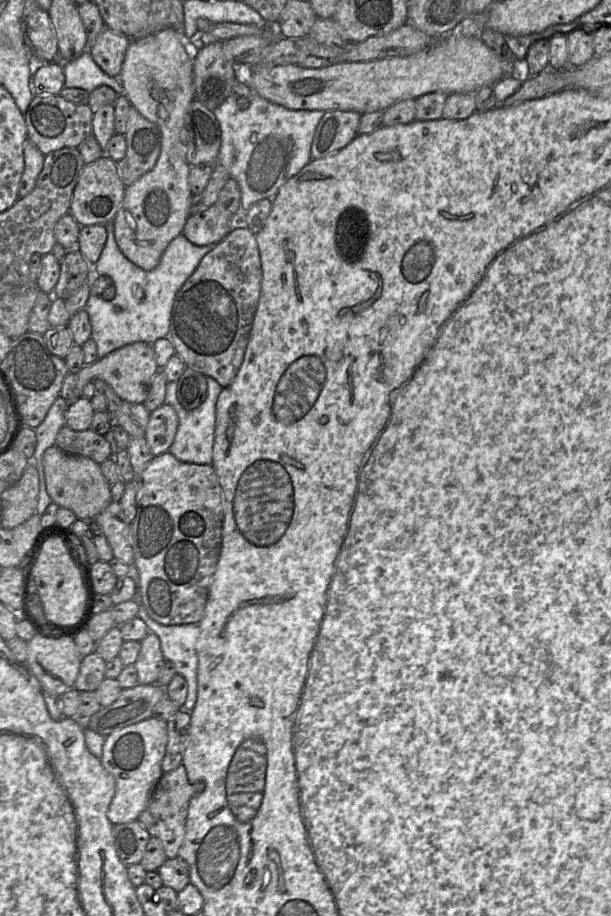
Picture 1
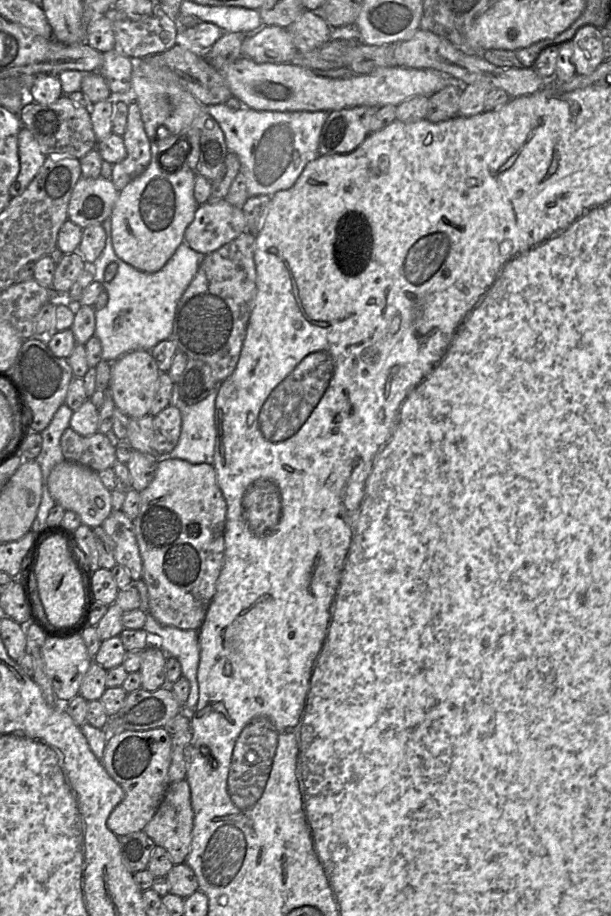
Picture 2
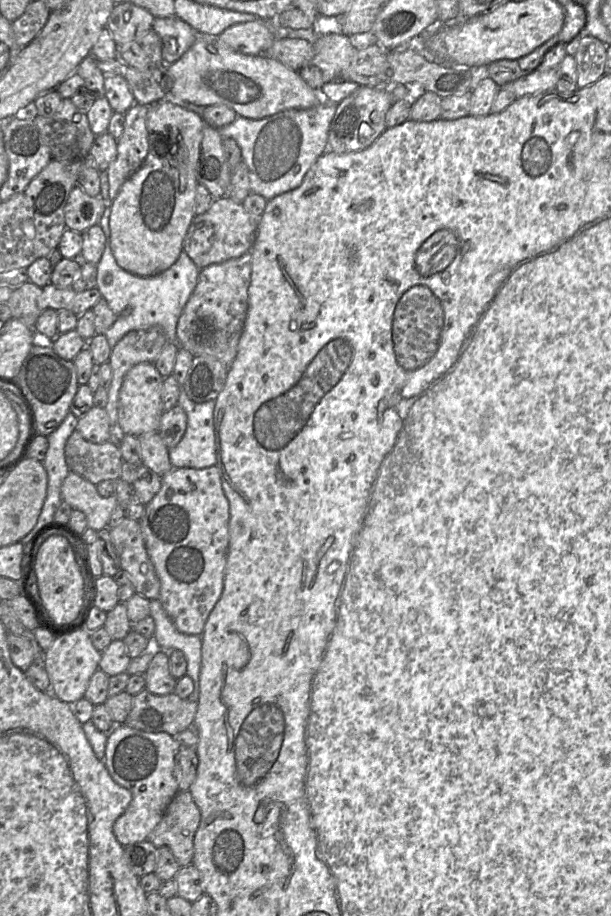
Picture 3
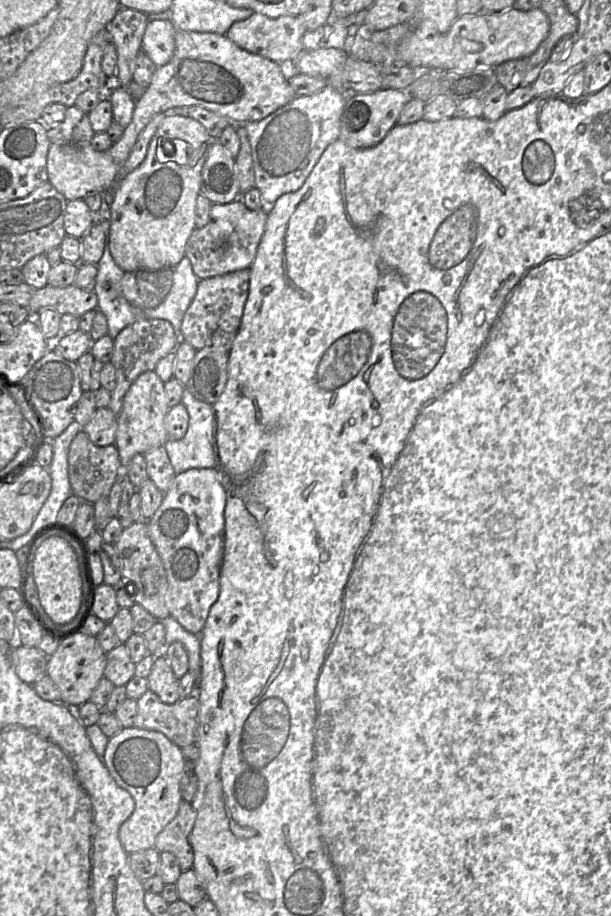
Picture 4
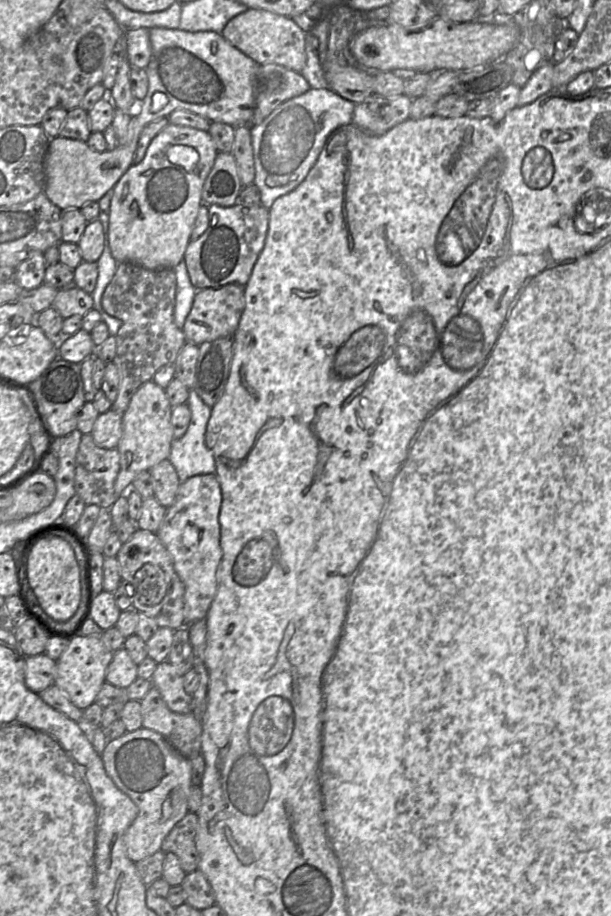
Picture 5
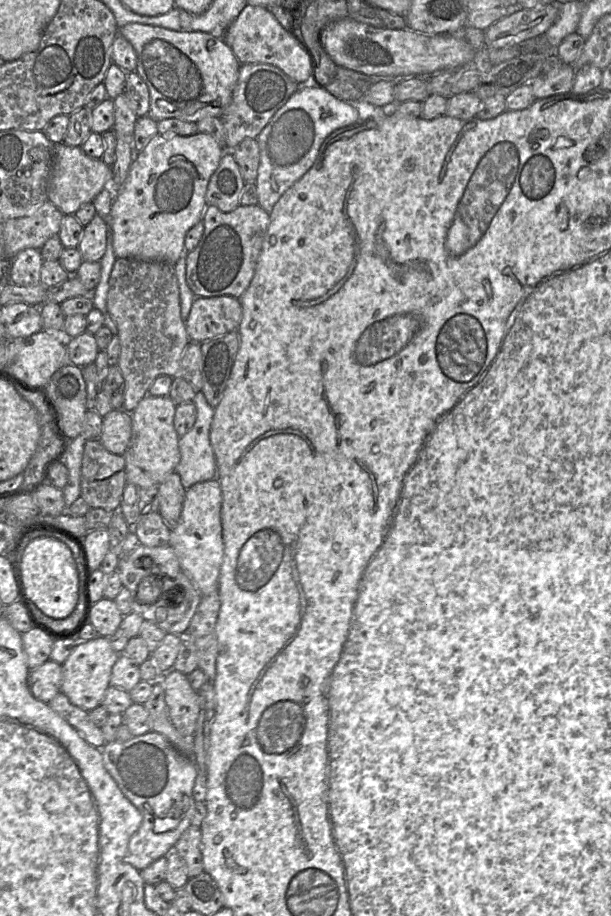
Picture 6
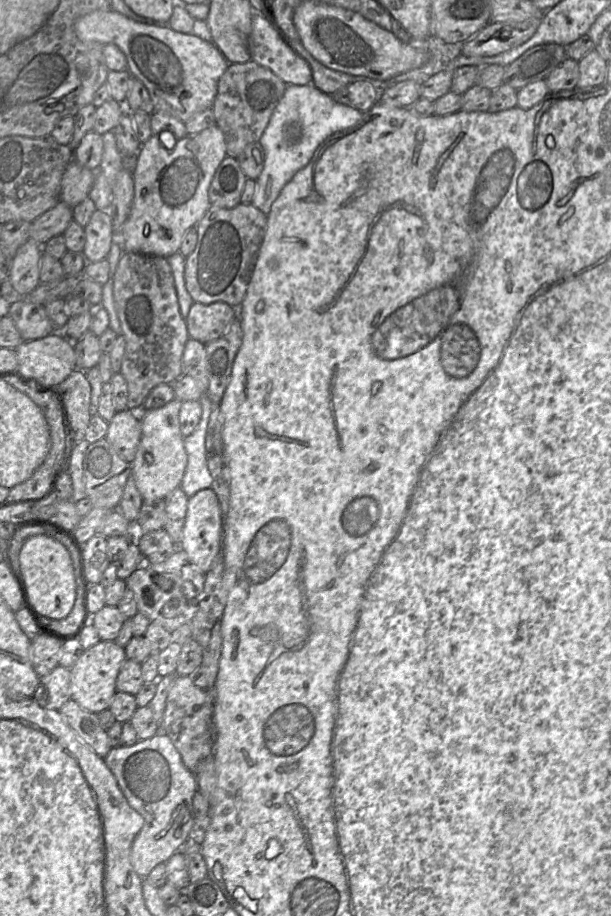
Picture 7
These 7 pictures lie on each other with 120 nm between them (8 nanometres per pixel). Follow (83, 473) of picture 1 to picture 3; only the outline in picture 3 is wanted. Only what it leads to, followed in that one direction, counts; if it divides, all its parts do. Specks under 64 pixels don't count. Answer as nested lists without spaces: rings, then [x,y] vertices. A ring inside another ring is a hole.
[[[69,471],[61,485],[61,498],[86,515],[89,528],[99,531],[108,526],[116,496],[100,496],[96,485]]]

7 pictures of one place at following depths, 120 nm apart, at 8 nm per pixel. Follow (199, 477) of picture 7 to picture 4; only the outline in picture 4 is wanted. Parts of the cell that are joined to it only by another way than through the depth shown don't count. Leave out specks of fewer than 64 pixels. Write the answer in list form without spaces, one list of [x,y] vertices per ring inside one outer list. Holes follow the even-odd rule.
[[[186,388],[181,402],[189,414],[188,430],[182,439],[165,443],[175,474],[192,468],[215,468],[213,405],[196,399]]]

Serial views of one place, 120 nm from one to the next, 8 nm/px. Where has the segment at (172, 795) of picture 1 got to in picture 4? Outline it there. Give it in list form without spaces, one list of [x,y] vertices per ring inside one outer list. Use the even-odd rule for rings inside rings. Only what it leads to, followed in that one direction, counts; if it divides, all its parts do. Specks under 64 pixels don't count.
[[[182,800],[175,817],[158,834],[155,848],[159,852],[172,853],[181,871],[193,869],[194,854],[190,834],[196,821],[196,811],[191,802]]]

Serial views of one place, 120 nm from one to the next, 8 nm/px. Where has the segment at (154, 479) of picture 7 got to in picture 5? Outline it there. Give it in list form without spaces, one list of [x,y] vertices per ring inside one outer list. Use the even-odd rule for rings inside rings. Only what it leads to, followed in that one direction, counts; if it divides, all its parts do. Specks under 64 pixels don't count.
[[[153,380],[142,384],[131,398],[128,408],[122,415],[122,437],[117,447],[120,453],[120,471],[114,483],[117,496],[127,494],[140,472],[150,470],[156,464],[168,459],[174,440],[172,408],[165,389]]]

